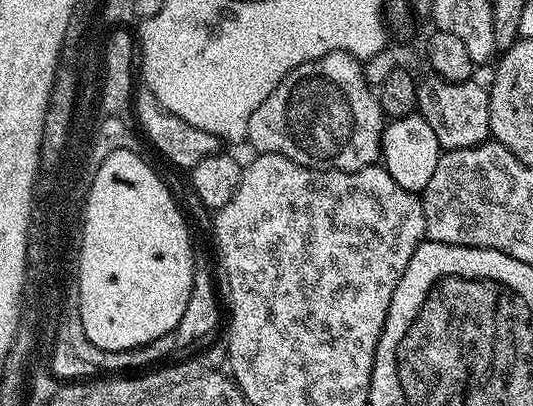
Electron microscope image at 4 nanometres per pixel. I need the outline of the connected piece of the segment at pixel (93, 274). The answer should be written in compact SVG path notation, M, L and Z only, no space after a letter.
M119 150L115 151L99 166L95 172L94 180L90 184L89 193L85 198L85 207L80 234L80 262L78 264L77 284L78 300L80 302L83 332L91 344L95 344L104 350L130 350L136 346L142 346L156 337L164 334L172 334L183 316L184 309L187 308L188 297L192 292L193 261L195 248L189 243L189 230L185 227L186 215L182 207L177 207L177 202L173 199L171 191L165 187L165 182L140 158L138 151Z

